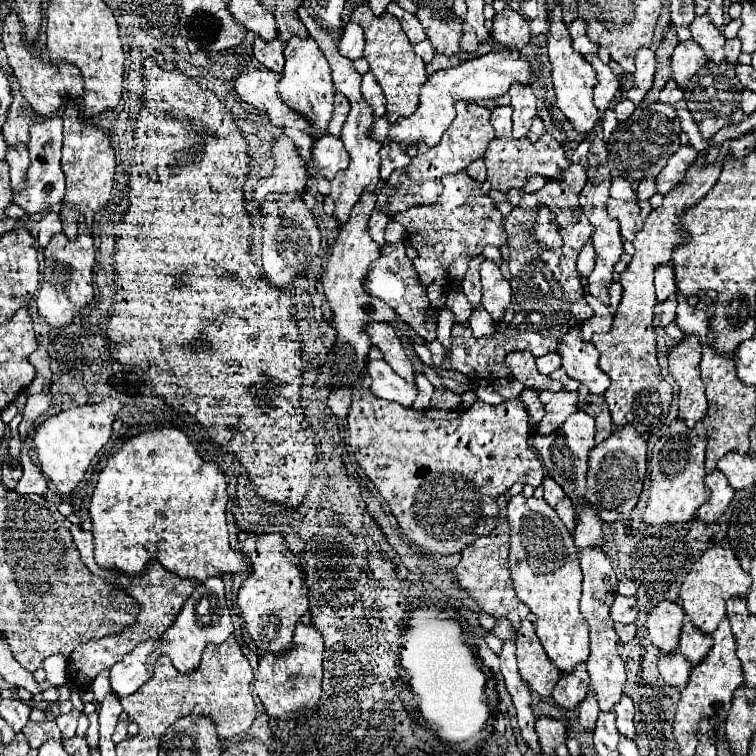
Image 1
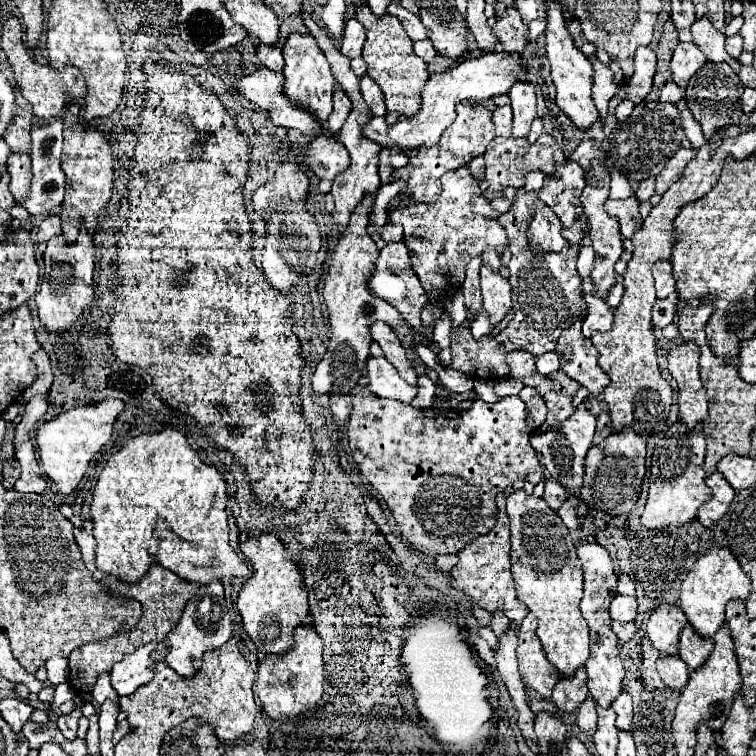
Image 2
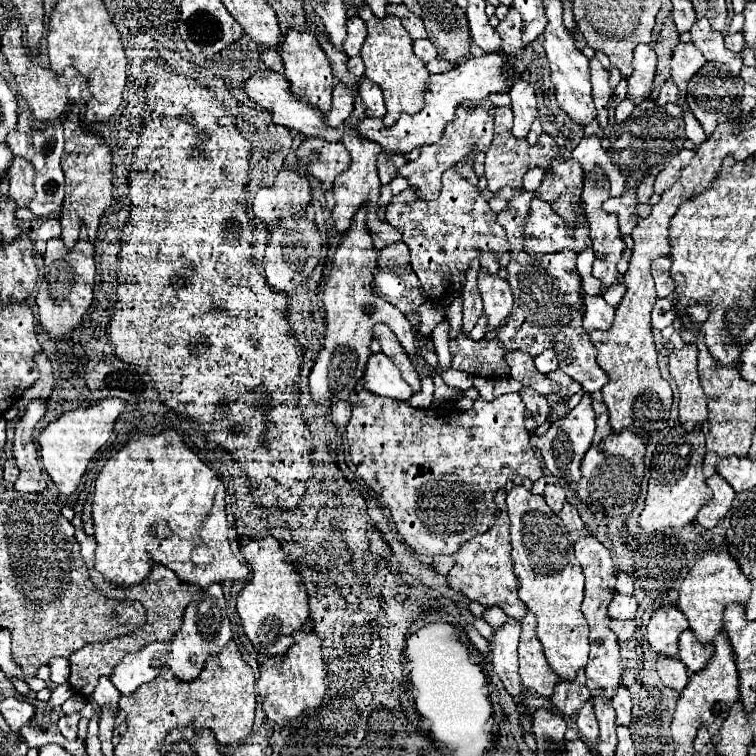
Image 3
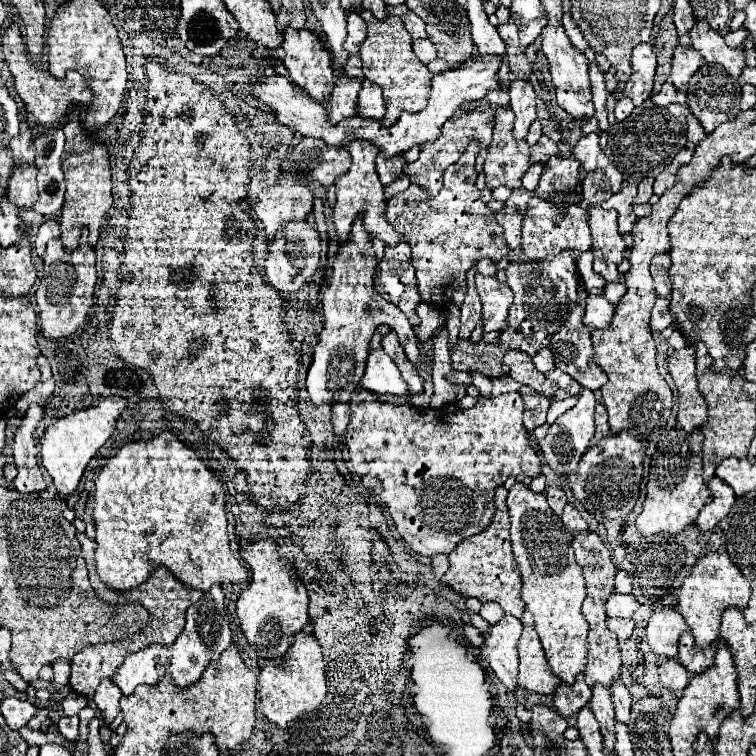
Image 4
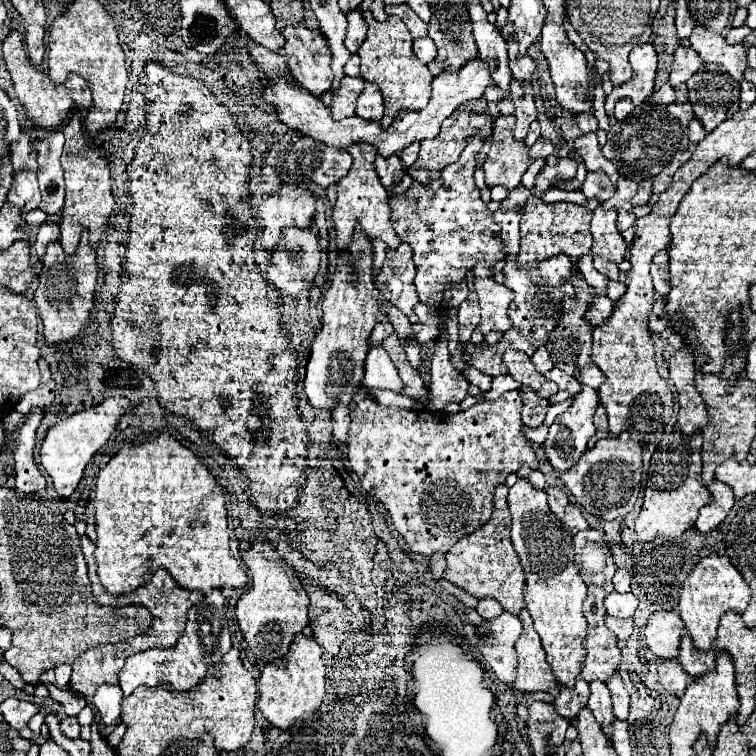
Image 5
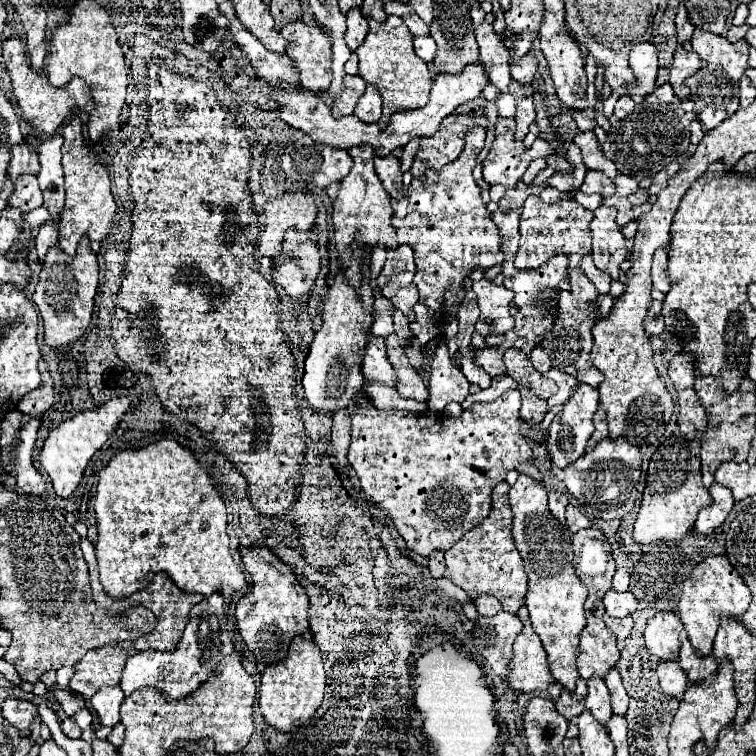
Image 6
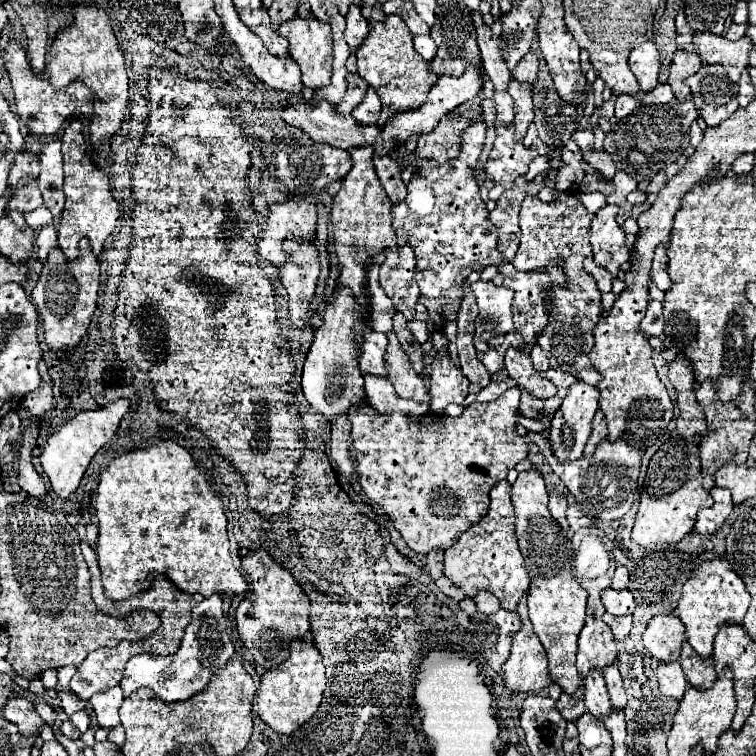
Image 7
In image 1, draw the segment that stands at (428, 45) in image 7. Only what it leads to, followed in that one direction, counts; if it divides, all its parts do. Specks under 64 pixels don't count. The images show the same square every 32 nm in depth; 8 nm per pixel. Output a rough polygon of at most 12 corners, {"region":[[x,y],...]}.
{"region":[[430,40],[414,44],[416,52],[426,64],[434,58]]}

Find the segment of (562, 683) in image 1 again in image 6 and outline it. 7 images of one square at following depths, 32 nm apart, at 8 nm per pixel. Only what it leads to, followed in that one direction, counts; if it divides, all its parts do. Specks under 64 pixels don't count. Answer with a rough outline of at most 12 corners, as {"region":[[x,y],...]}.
{"region":[[586,682],[562,690],[556,710],[570,722],[584,712]]}

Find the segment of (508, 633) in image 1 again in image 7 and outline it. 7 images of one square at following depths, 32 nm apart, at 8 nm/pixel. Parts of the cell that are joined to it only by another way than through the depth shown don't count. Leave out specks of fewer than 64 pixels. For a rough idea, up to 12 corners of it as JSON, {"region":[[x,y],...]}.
{"region":[[478,592],[474,598],[478,610],[492,614],[500,602],[490,592]]}

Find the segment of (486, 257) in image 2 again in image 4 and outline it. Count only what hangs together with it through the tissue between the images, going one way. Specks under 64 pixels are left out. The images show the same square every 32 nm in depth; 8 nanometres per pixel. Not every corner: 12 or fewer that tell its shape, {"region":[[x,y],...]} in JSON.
{"region":[[489,258],[479,260],[476,273],[484,276],[496,274],[496,264]]}

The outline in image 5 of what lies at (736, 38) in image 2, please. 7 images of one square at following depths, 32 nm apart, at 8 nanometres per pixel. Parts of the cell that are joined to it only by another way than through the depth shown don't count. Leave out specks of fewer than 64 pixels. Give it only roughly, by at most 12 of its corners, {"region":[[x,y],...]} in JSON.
{"region":[[748,26],[730,28],[726,32],[728,44],[738,44],[750,32]]}

